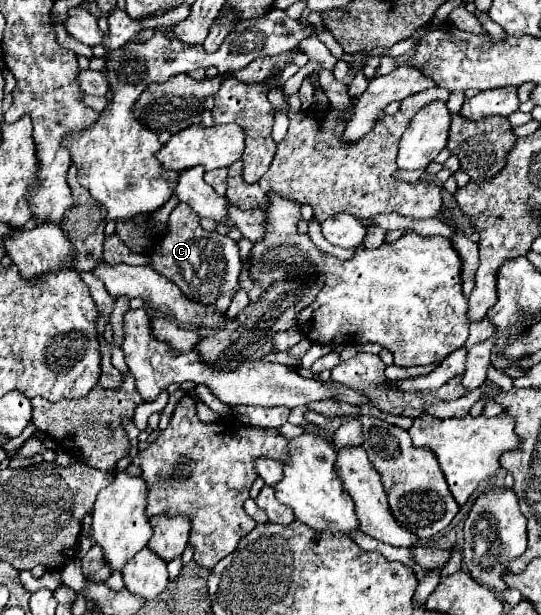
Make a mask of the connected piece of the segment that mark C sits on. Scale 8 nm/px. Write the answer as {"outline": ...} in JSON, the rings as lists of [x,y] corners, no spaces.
{"outline":[[[180,202],[168,220],[168,232],[160,236],[152,248],[148,250],[150,266],[174,282],[184,296],[192,302],[200,302],[204,306],[214,304],[224,292],[238,290],[238,276],[242,270],[242,260],[238,254],[238,244],[228,236],[218,232],[208,232],[200,226],[200,216],[192,212],[192,208]]]}

